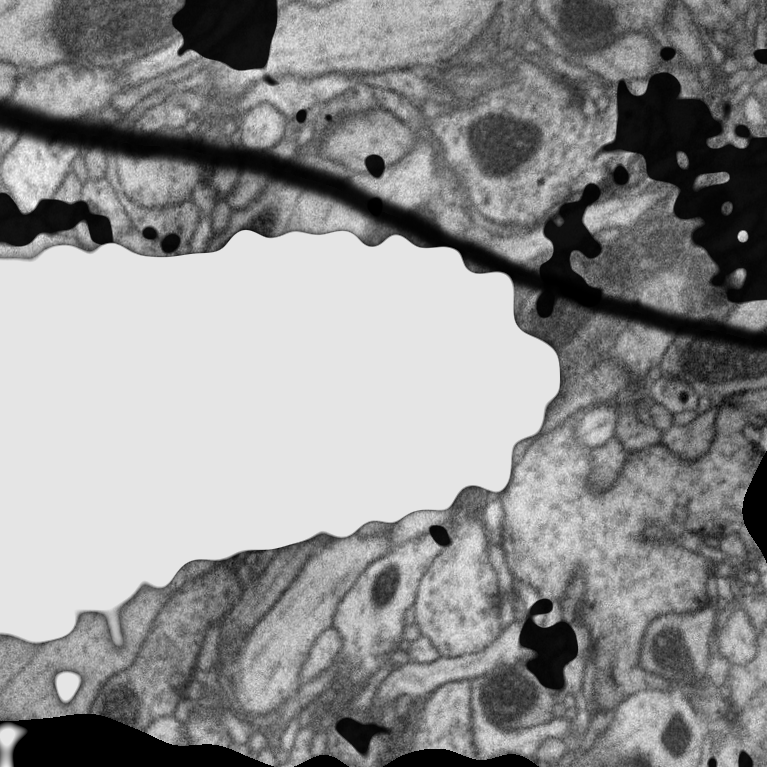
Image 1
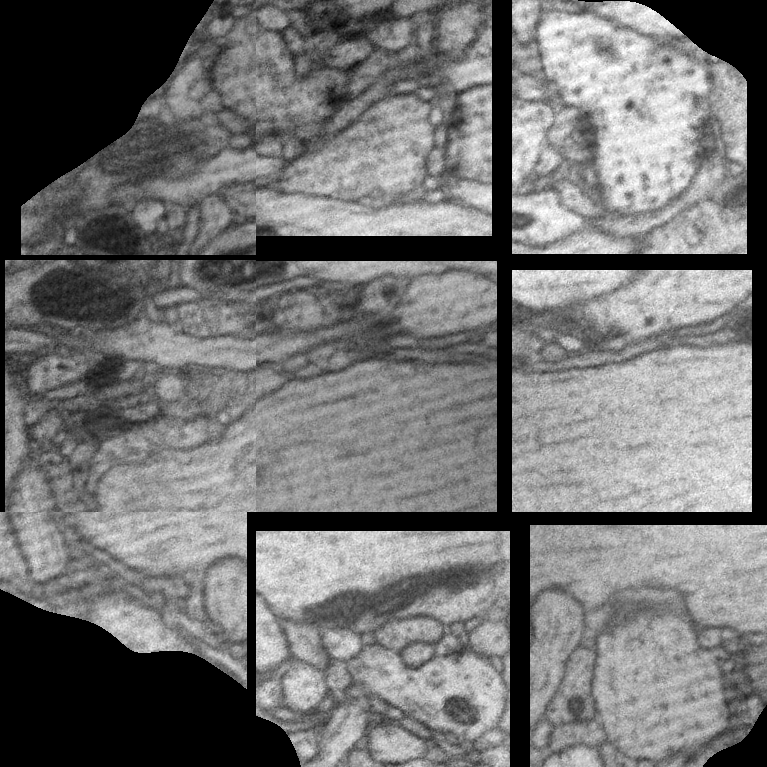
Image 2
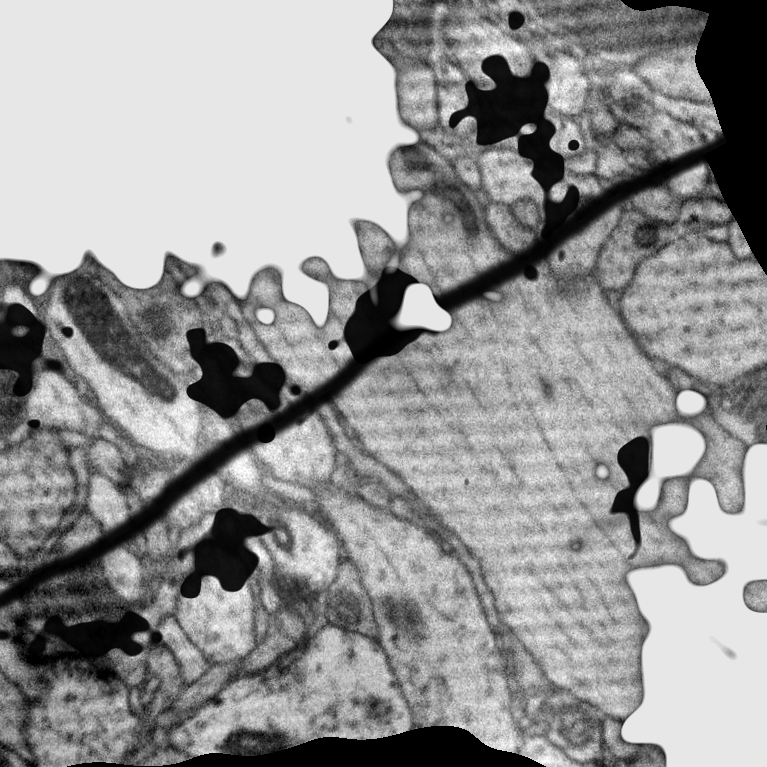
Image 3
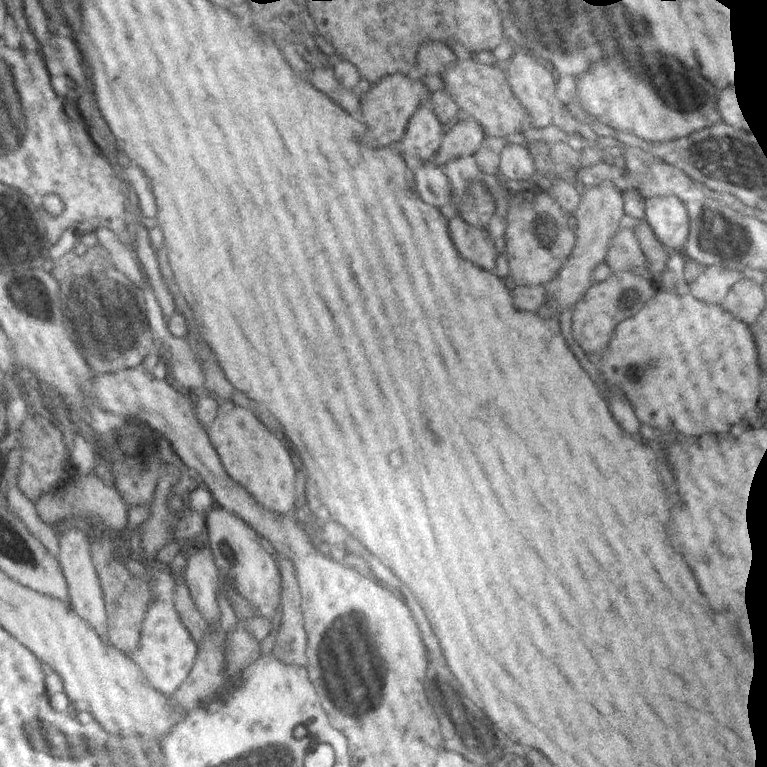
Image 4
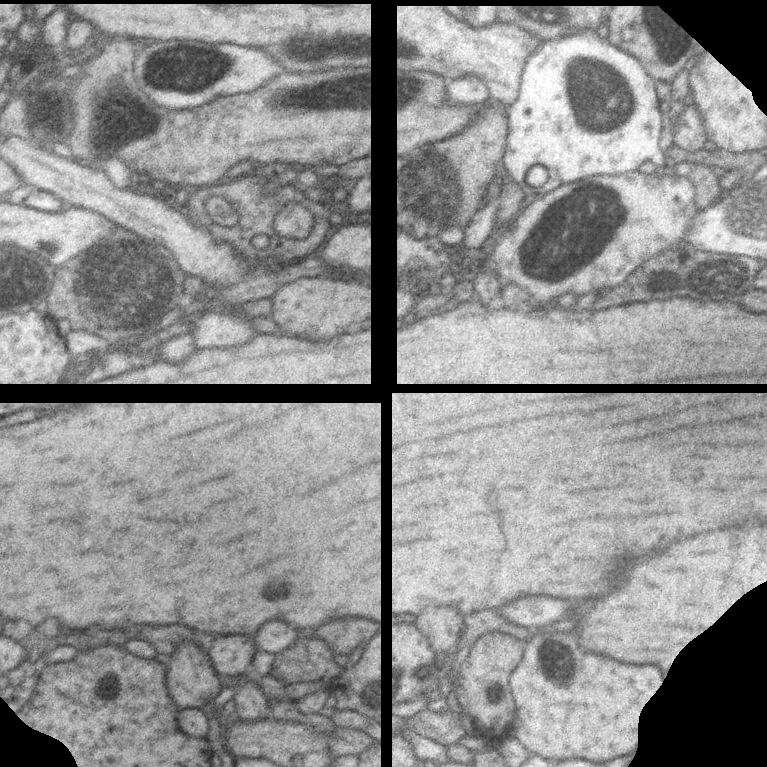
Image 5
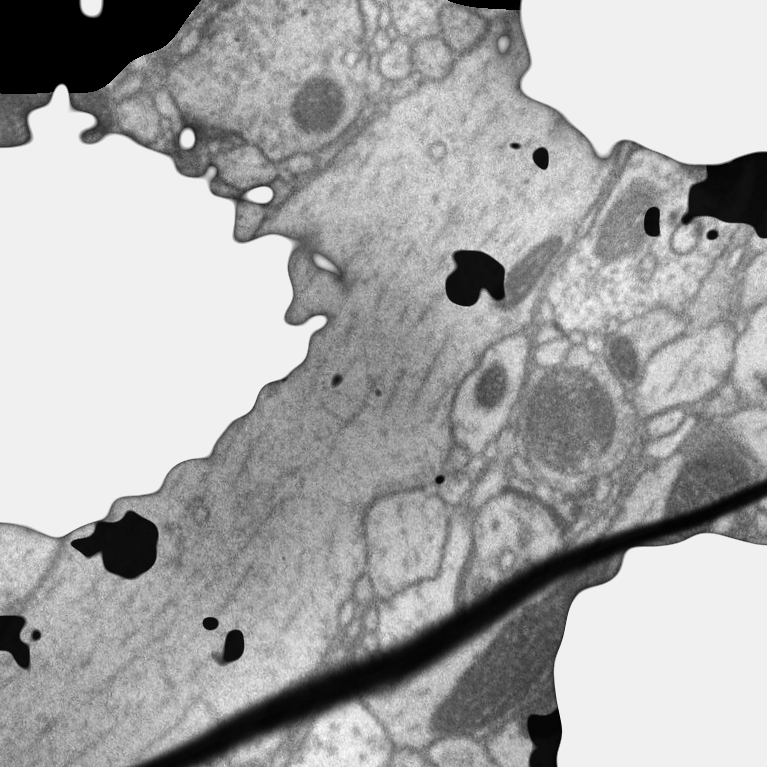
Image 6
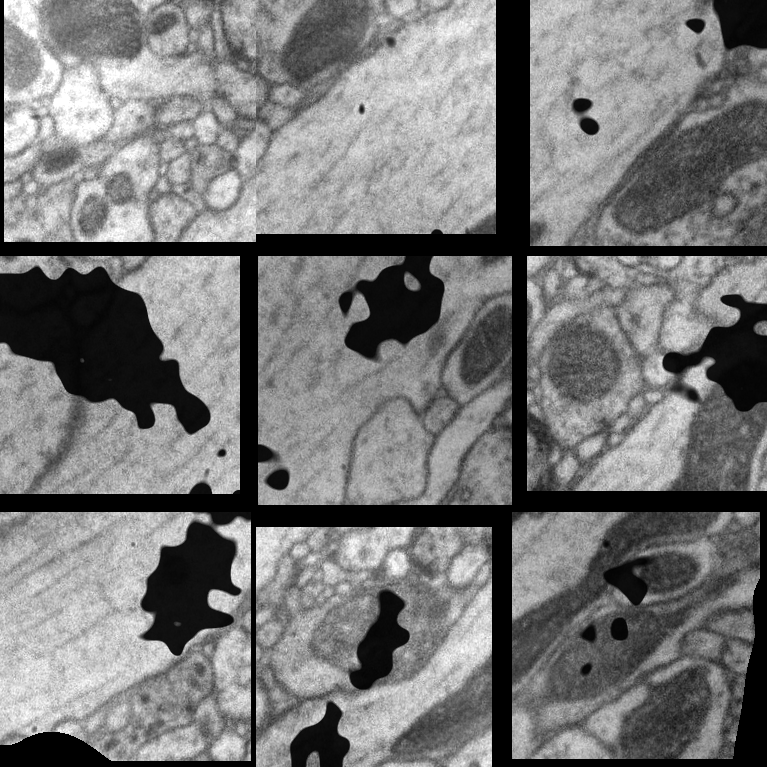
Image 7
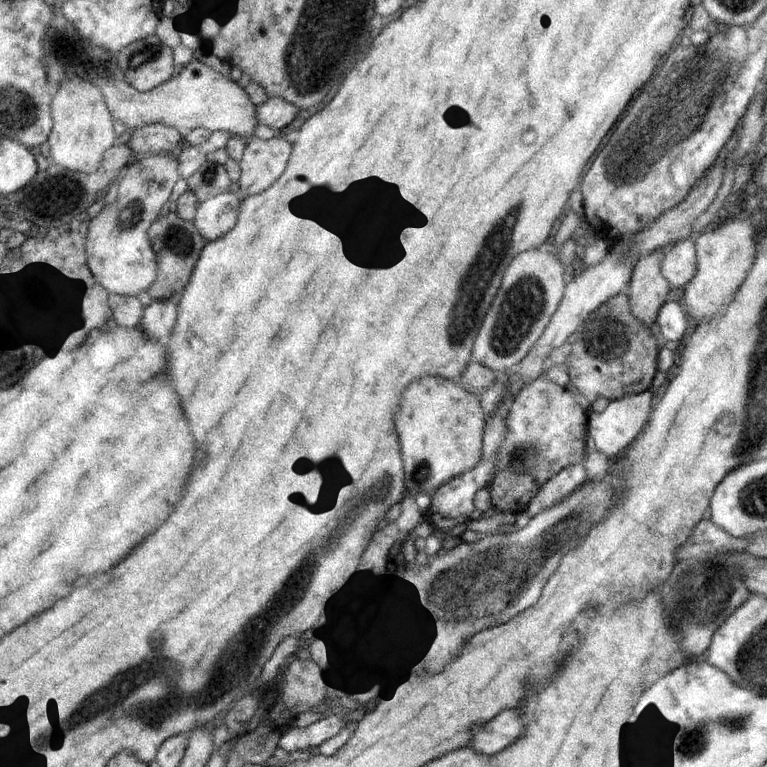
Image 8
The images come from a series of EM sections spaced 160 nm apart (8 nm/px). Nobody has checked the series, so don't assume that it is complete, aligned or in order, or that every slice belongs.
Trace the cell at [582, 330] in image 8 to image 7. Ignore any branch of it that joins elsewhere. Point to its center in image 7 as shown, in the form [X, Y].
[589, 372]

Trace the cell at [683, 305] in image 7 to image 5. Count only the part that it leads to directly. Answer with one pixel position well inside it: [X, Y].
[57, 236]

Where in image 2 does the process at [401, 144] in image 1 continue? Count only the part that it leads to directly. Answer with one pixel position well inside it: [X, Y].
[239, 600]

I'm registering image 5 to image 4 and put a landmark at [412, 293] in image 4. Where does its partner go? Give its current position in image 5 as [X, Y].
[334, 545]

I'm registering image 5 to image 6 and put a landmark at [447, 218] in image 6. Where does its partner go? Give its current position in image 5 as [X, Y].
[81, 518]

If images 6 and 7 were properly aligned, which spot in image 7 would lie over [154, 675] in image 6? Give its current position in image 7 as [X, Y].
[119, 587]

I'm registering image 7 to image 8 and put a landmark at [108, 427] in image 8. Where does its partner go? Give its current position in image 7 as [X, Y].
[47, 381]

